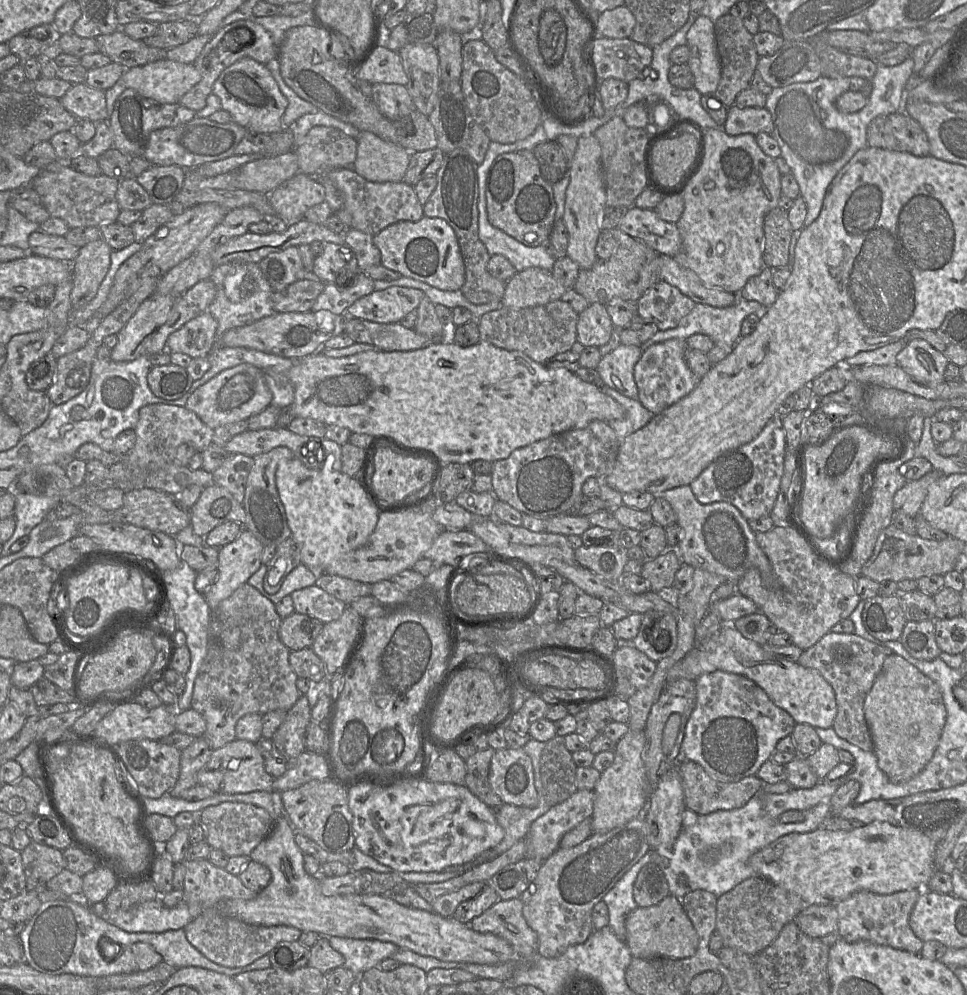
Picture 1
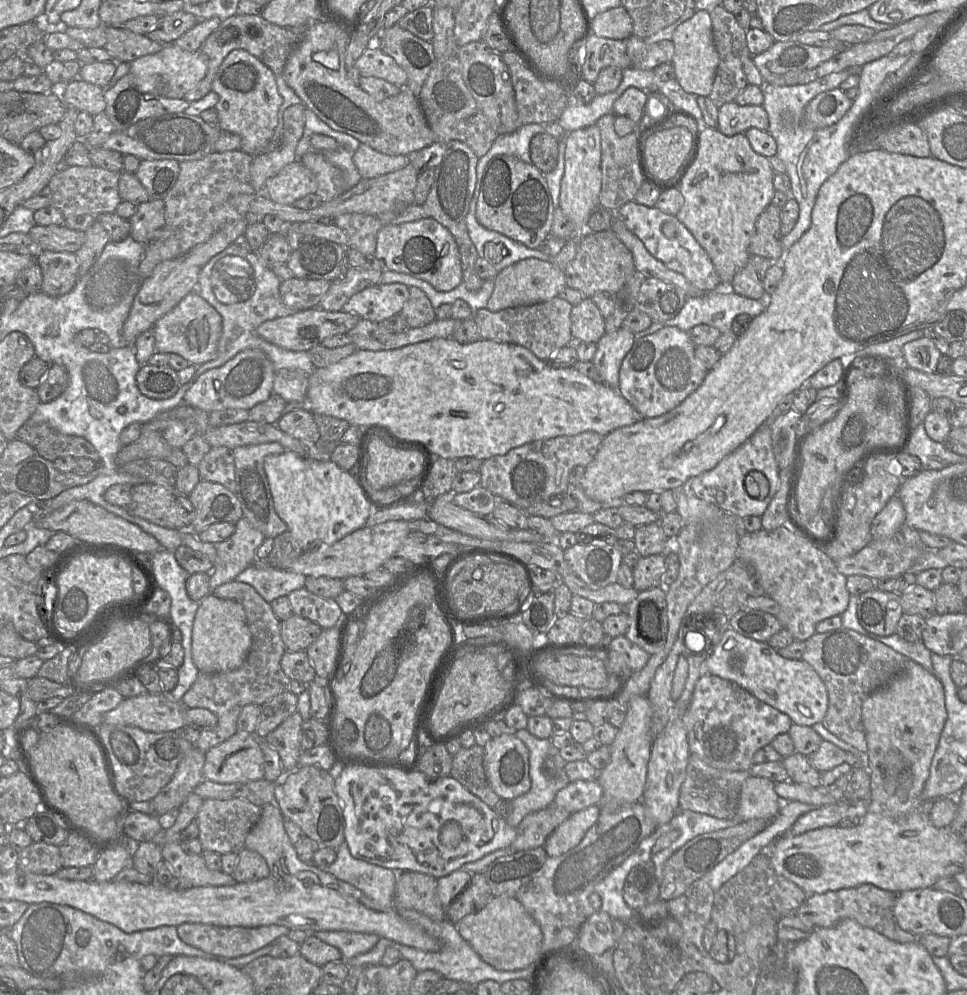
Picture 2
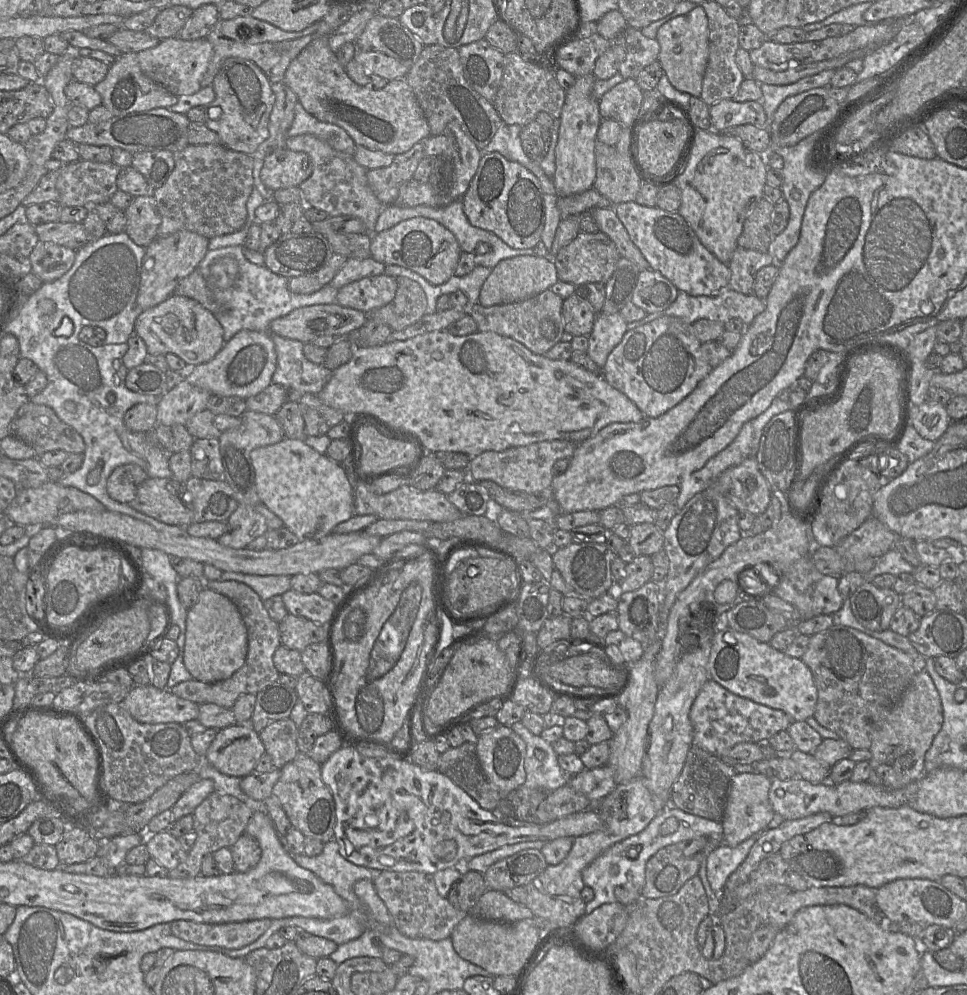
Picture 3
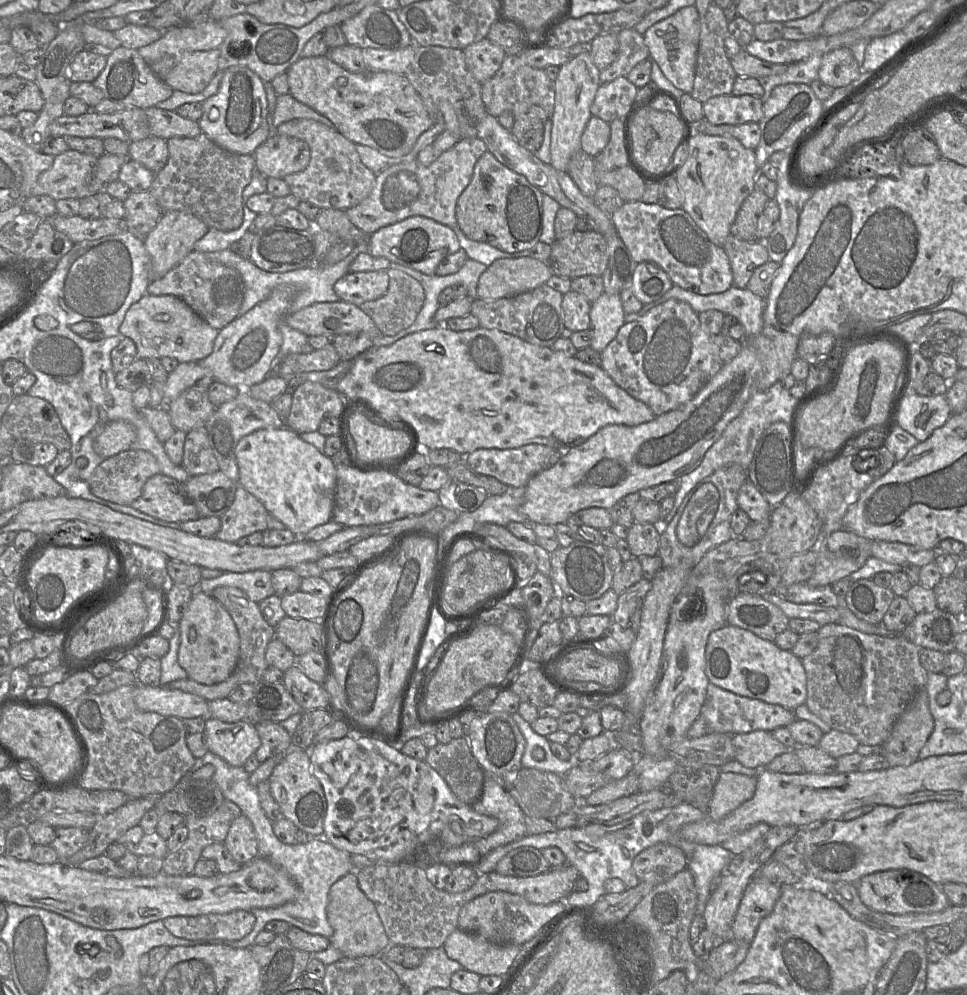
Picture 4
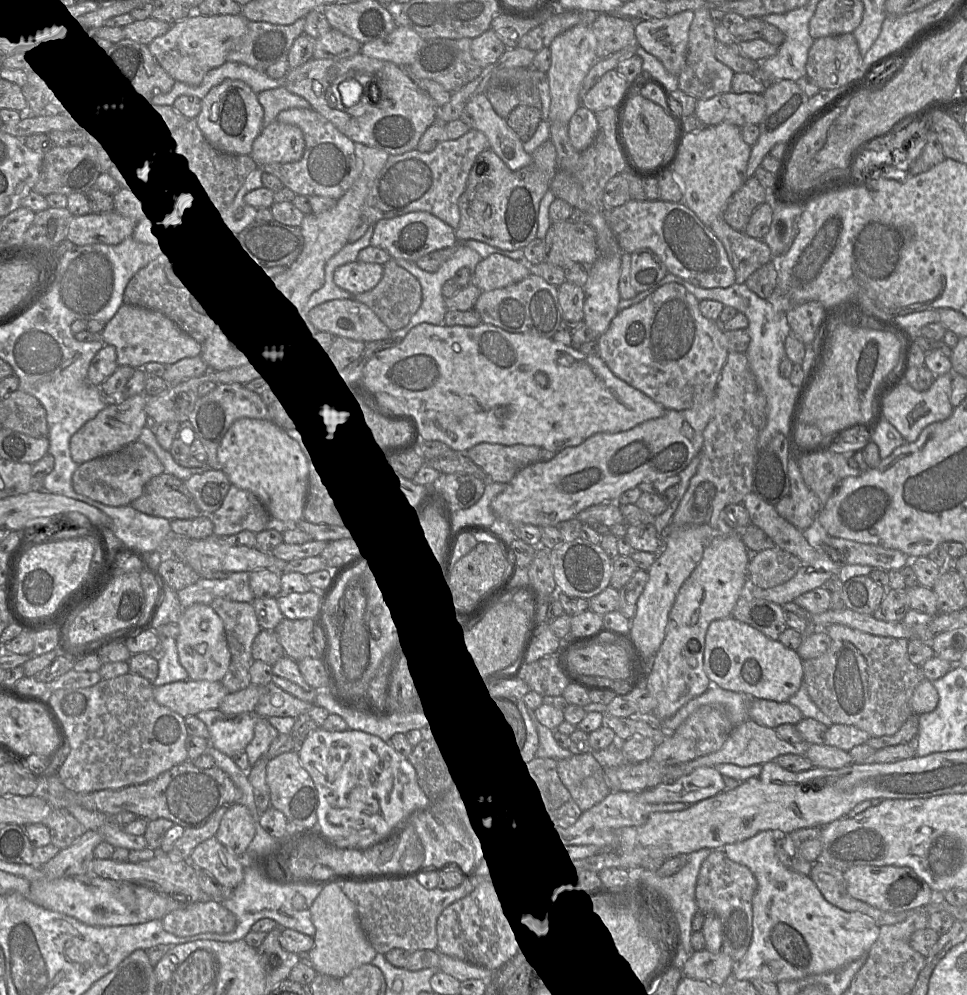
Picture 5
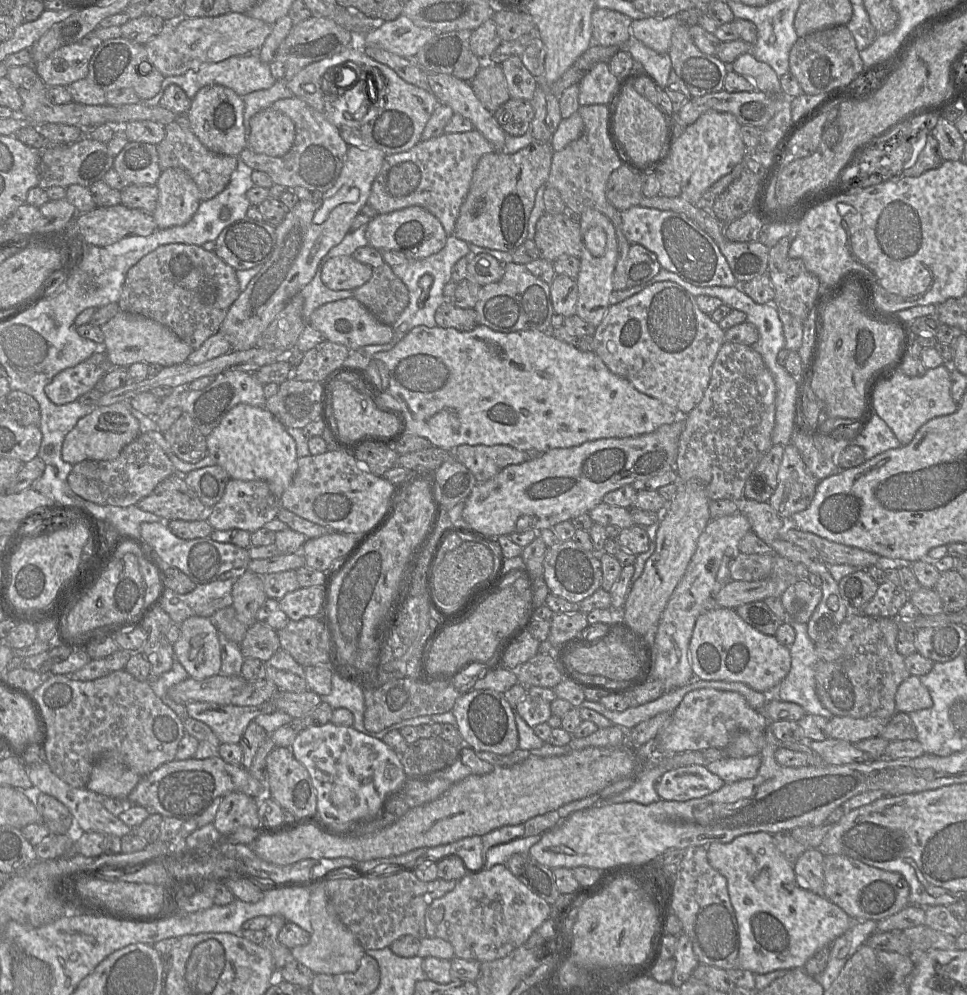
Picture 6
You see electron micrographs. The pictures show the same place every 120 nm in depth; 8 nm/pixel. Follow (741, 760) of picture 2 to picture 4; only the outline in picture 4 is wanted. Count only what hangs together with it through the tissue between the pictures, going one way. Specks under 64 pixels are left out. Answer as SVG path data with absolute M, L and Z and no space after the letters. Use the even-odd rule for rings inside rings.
M709 683L707 687L700 717L705 720L710 732L728 734L731 736L757 730L771 732L778 727L787 727L796 719L794 712L783 706L740 696L711 683Z

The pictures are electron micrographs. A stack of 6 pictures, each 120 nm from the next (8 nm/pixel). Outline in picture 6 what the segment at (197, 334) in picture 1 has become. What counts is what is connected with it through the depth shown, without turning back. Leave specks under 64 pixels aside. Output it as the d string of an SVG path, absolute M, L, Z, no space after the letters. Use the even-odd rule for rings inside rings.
M119 311L100 328L104 334L105 352L116 367L129 367L137 362L169 367L185 363L194 351L166 326L138 314Z

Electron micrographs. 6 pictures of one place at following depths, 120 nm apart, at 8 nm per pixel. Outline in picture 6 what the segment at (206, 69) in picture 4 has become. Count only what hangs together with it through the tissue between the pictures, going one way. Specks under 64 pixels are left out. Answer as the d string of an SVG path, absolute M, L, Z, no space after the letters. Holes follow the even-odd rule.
M230 11L227 14L215 17L186 18L179 23L172 32L160 33L150 39L146 44L149 61L165 77L182 75L188 70L198 71L203 63L216 63L233 56L248 54L251 51L259 51L266 38L272 31L272 25L253 18L246 13Z

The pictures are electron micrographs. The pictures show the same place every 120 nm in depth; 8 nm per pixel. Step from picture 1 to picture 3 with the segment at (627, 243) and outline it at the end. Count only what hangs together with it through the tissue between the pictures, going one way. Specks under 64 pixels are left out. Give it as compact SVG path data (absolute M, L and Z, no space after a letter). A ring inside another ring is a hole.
M598 231L596 233L579 233L551 259L560 281L580 286L595 282L605 284L613 274L619 257L615 244L607 235Z

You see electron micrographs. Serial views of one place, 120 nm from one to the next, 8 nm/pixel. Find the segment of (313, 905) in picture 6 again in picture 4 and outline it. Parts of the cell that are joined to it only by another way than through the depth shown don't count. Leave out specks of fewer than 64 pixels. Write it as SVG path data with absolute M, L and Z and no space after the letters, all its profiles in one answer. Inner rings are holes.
M351 872L336 881L329 890L327 920L334 933L330 946L338 949L343 958L377 956L391 946L374 903L359 888L355 872Z

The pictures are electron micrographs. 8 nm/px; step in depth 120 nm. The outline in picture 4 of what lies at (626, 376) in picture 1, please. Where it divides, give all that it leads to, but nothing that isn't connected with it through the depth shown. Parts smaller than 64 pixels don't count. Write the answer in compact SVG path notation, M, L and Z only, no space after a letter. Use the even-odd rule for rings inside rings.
M603 292L598 299L591 303L590 346L601 353L625 323L624 316L620 295Z

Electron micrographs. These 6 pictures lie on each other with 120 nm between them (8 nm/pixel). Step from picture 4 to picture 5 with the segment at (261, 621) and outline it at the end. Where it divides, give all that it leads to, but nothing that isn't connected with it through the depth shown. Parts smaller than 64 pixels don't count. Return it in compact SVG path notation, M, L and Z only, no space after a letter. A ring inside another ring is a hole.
M216 598L210 604L224 624L232 660L249 669L254 661L252 644L262 630L252 603Z

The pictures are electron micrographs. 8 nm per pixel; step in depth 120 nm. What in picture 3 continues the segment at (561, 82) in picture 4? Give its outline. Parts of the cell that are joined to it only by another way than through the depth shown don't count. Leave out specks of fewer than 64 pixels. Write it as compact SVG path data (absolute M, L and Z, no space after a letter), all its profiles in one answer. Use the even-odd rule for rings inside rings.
M593 74L577 76L575 83L565 92L565 101L559 118L560 128L558 142L555 149L556 172L552 178L558 197L567 197L583 193L591 189L595 181L596 164L594 149L597 131L602 120L599 113L599 101L593 95L595 80Z

